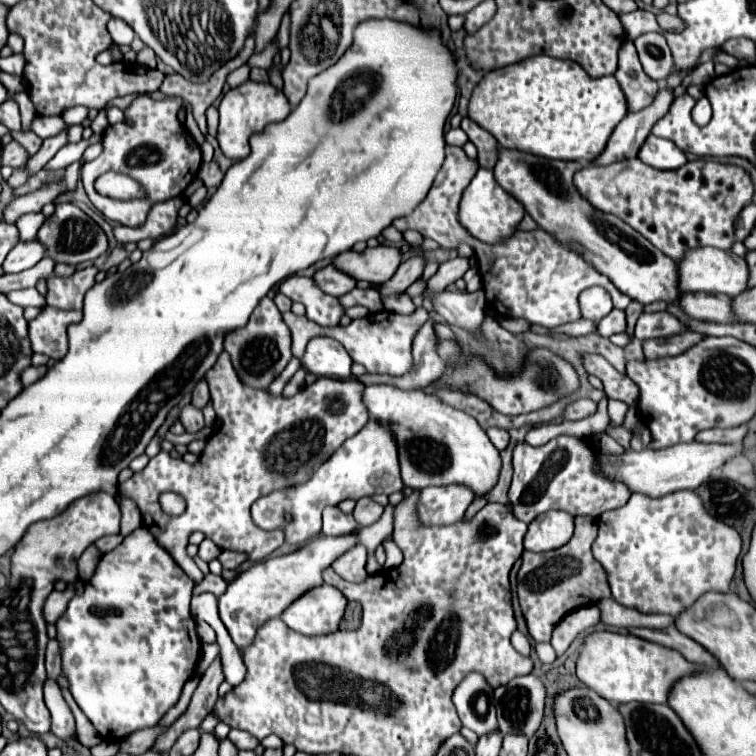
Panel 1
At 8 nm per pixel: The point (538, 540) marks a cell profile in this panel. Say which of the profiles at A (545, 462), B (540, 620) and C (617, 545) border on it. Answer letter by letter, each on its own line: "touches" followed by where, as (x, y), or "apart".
A: touches (553, 509)
B: touches (557, 547)
C: apart

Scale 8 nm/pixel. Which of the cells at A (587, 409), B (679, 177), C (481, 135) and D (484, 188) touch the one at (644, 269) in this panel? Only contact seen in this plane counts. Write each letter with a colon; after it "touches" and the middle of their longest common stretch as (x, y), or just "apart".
A: apart
B: touches (619, 218)
C: touches (496, 158)
D: touches (508, 191)

